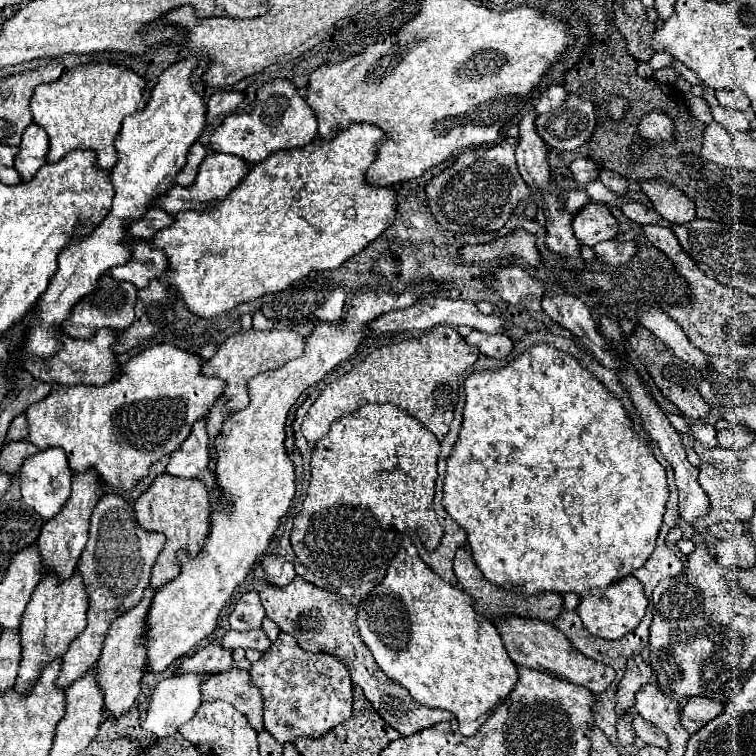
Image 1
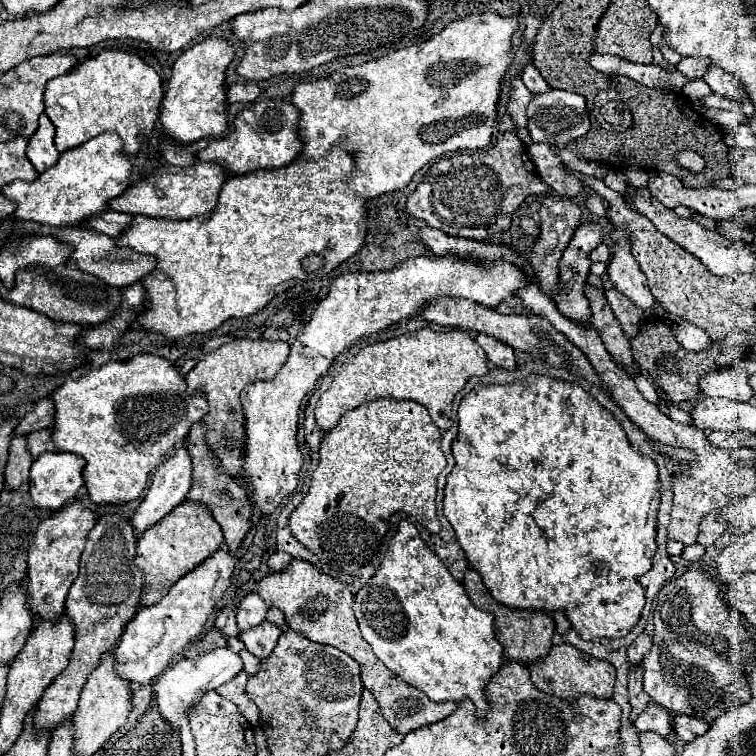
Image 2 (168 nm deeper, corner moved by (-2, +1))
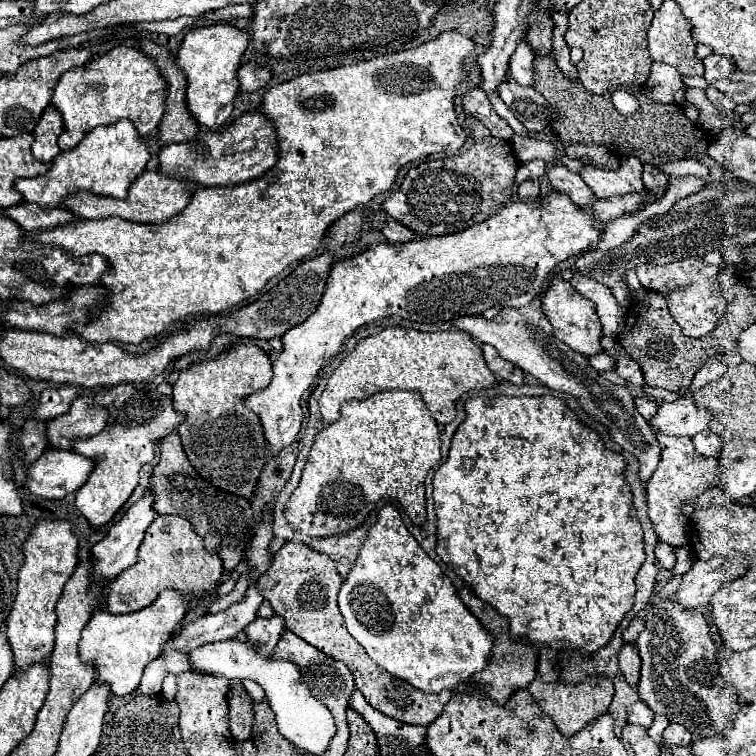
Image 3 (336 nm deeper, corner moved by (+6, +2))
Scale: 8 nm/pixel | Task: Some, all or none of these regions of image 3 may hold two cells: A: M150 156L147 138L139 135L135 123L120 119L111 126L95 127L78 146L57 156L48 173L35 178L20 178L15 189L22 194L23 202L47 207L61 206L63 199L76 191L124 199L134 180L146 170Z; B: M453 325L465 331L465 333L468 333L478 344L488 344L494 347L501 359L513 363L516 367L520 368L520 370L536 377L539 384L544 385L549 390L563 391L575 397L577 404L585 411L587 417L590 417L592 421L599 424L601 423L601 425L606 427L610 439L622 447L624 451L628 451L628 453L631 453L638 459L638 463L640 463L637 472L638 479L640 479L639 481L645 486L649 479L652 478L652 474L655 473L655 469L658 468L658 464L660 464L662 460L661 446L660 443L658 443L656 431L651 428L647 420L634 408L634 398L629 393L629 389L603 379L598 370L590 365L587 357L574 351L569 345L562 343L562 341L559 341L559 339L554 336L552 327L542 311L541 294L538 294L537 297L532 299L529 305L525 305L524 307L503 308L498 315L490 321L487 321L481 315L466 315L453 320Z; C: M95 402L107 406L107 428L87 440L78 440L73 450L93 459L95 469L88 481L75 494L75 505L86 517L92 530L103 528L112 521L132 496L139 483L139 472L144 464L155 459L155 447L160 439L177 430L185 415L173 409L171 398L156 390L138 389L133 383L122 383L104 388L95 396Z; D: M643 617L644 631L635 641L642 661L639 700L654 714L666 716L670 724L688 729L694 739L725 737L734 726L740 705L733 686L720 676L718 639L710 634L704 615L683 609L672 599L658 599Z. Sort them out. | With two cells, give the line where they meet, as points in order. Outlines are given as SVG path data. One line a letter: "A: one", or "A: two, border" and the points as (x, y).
A: one
B: one
C: one
D: one

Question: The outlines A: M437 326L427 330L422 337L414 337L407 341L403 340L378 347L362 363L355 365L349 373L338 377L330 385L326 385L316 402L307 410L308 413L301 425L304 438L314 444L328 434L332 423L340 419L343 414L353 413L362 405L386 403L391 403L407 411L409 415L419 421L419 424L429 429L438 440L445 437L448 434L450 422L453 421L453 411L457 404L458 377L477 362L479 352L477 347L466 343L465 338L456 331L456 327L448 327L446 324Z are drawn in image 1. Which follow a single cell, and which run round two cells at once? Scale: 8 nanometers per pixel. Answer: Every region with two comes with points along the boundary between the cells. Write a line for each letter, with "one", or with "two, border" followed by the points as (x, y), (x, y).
A: one

